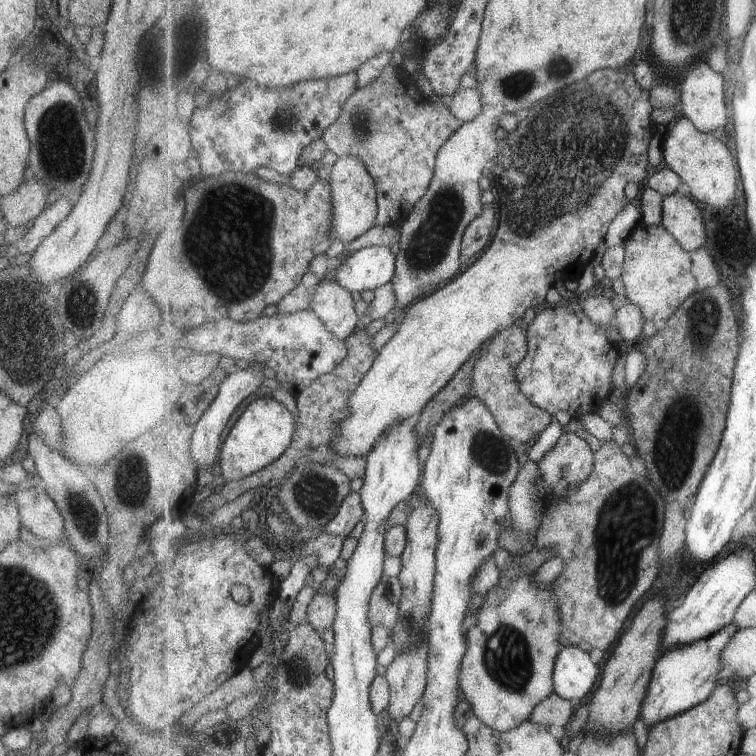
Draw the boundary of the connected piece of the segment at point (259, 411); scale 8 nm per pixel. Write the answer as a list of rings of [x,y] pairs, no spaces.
[[[272,396],[253,401],[232,427],[218,456],[217,465],[222,470],[224,482],[252,476],[275,463],[290,448],[295,430],[295,416],[285,404]]]

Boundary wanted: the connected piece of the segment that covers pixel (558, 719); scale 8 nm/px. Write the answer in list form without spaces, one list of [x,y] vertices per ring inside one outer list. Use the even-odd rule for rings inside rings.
[[[553,692],[535,708],[530,721],[541,724],[545,728],[553,725],[564,727],[572,722],[577,706],[576,702],[562,698]]]

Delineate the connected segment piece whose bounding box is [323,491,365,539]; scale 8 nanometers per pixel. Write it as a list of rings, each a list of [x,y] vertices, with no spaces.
[[[351,492],[343,502],[338,516],[335,516],[335,519],[324,528],[323,532],[341,536],[343,539],[349,538],[357,522],[363,521],[364,517],[365,510],[360,492]]]

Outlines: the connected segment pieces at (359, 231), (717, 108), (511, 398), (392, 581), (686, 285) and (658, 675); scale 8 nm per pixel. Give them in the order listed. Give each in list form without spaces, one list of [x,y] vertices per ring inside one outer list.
[[[356,156],[340,157],[329,170],[334,208],[331,236],[335,241],[350,243],[377,224],[378,190],[376,182],[363,160]]]
[[[699,61],[695,68],[687,70],[685,82],[680,91],[680,104],[683,106],[684,116],[690,118],[693,124],[704,133],[713,132],[727,124],[729,112],[725,104],[725,88],[732,76],[725,76],[711,68],[708,61]]]
[[[516,324],[497,333],[492,339],[483,343],[475,352],[482,354],[474,368],[472,390],[467,398],[479,397],[491,409],[499,428],[515,444],[526,444],[533,441],[534,436],[547,430],[553,422],[554,415],[548,412],[528,396],[523,396],[517,383],[515,371],[526,359],[528,353],[528,333],[523,332]]]
[[[383,576],[371,598],[371,624],[387,626],[393,631],[399,618],[399,604],[403,595],[403,584],[398,576]]]
[[[637,224],[625,239],[626,259],[622,280],[626,296],[635,303],[647,320],[664,323],[698,288],[692,258],[682,244],[663,226]]]
[[[733,621],[709,638],[673,647],[661,654],[650,682],[647,698],[643,701],[642,719],[646,728],[649,729],[660,720],[670,719],[705,702],[713,694],[718,686],[717,674],[724,667],[722,652],[739,629],[740,626]]]

